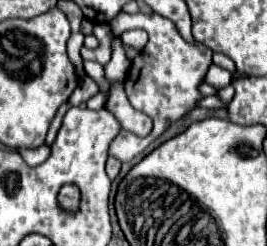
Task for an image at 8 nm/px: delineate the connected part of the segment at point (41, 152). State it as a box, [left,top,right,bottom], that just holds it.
[17,145,49,167]

